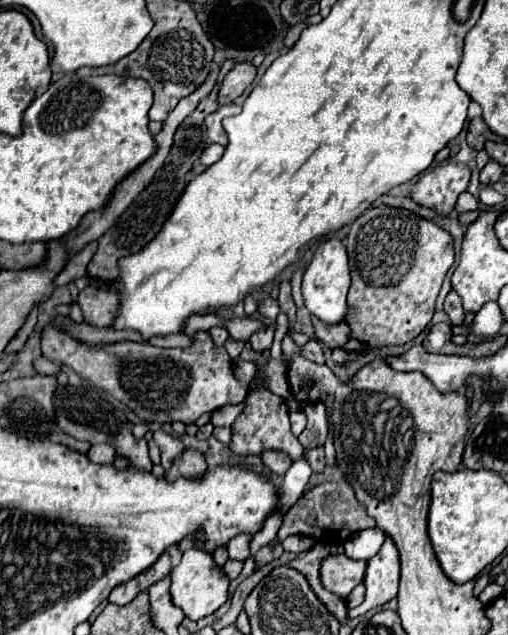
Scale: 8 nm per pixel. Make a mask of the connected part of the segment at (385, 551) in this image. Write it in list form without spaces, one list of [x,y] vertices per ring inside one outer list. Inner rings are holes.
[[[385,539],[381,551],[367,561],[367,575],[365,575],[365,601],[348,611],[348,618],[354,619],[367,613],[369,609],[381,607],[397,595],[399,585],[399,553],[395,543]]]

